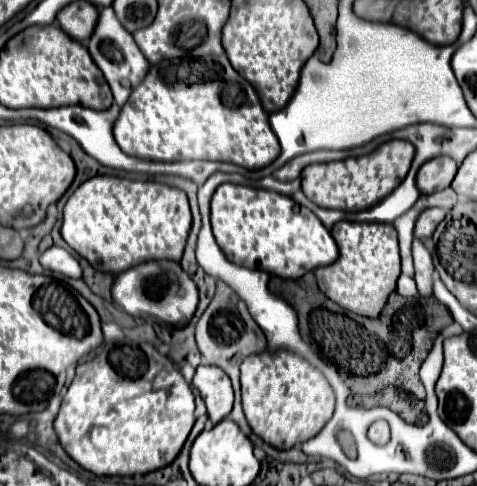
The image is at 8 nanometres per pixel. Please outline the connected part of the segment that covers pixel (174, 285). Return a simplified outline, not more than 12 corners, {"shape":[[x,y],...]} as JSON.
{"shape":[[177,262],[117,274],[111,296],[127,314],[187,326],[197,284]]}

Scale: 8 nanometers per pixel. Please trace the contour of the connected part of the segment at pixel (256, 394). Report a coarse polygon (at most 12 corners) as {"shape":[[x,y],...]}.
{"shape":[[289,350],[241,362],[243,410],[289,450],[333,416],[321,370]]}

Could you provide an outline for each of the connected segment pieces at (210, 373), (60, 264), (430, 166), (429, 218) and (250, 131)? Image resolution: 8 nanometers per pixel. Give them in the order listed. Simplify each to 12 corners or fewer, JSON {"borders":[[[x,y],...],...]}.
{"borders":[[[199,366],[193,386],[219,424],[233,408],[229,376]],[[49,248],[39,262],[43,268],[81,278],[77,258],[67,250]],[[437,156],[417,172],[423,194],[447,188],[457,174],[457,162]],[[443,208],[419,214],[415,236],[429,238],[443,218]],[[225,54],[151,66],[113,126],[125,154],[259,170],[279,156]]]}

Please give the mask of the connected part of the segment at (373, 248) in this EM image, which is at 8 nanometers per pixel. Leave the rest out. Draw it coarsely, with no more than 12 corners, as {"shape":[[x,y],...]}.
{"shape":[[337,222],[319,290],[377,318],[401,274],[393,224]]}

